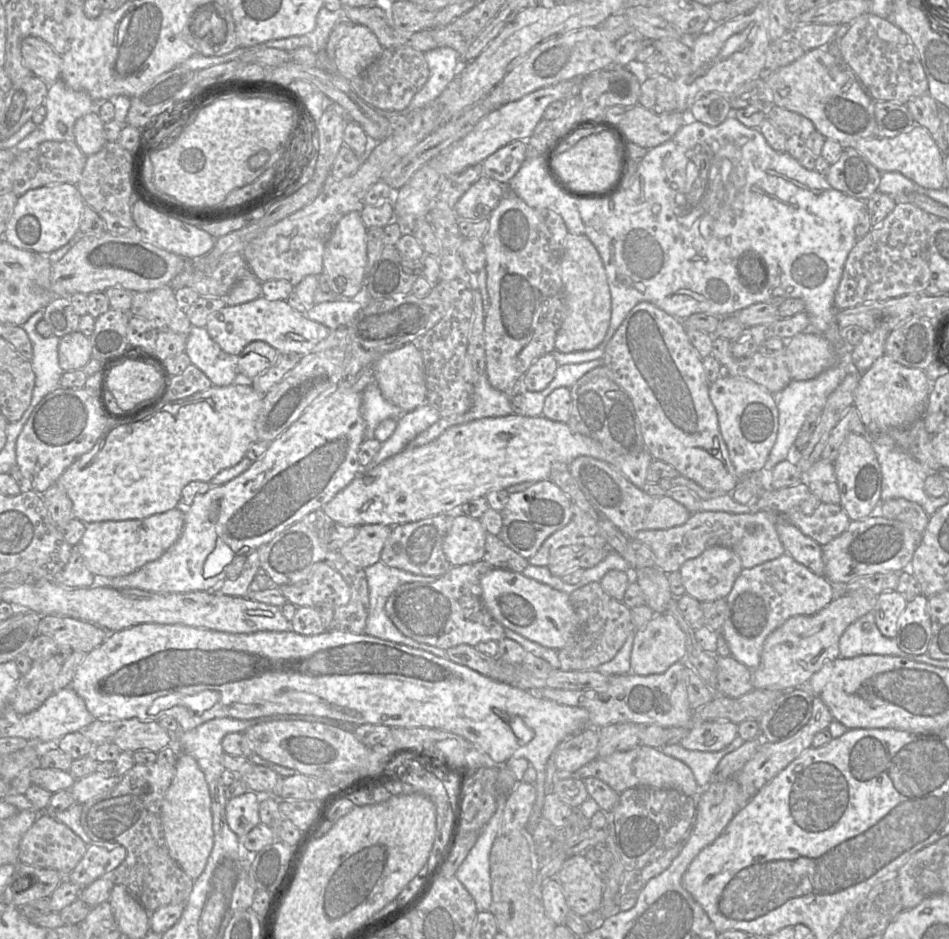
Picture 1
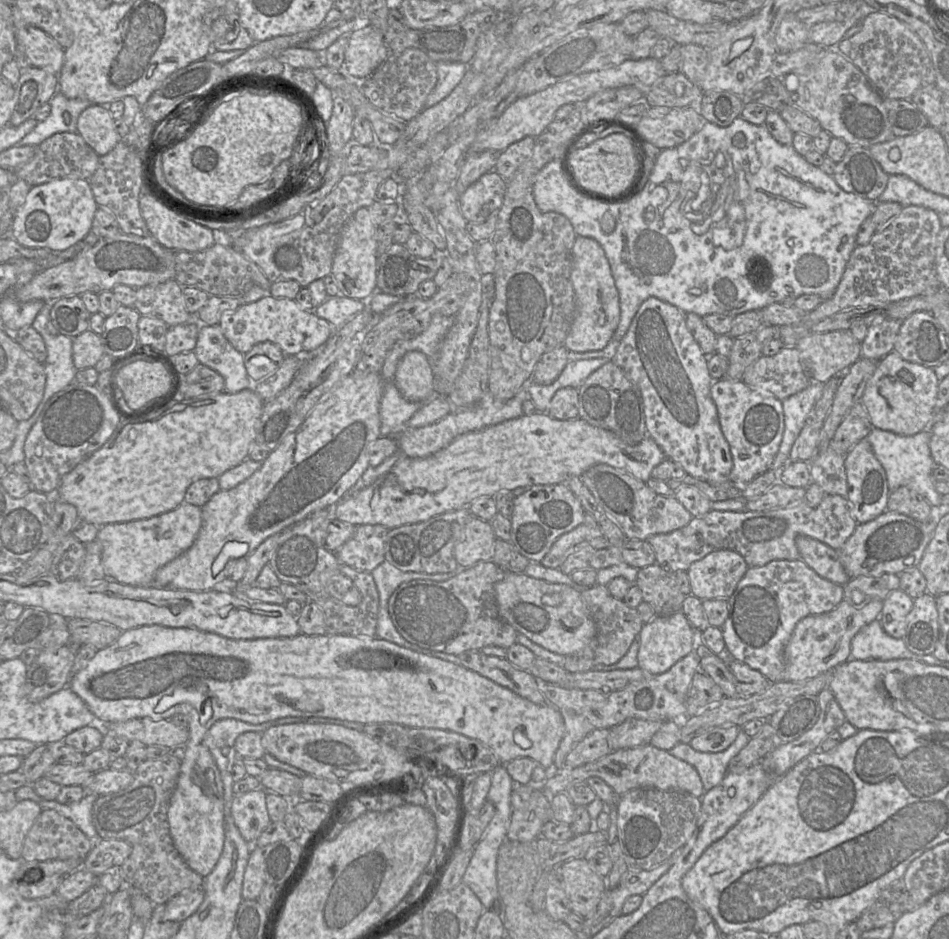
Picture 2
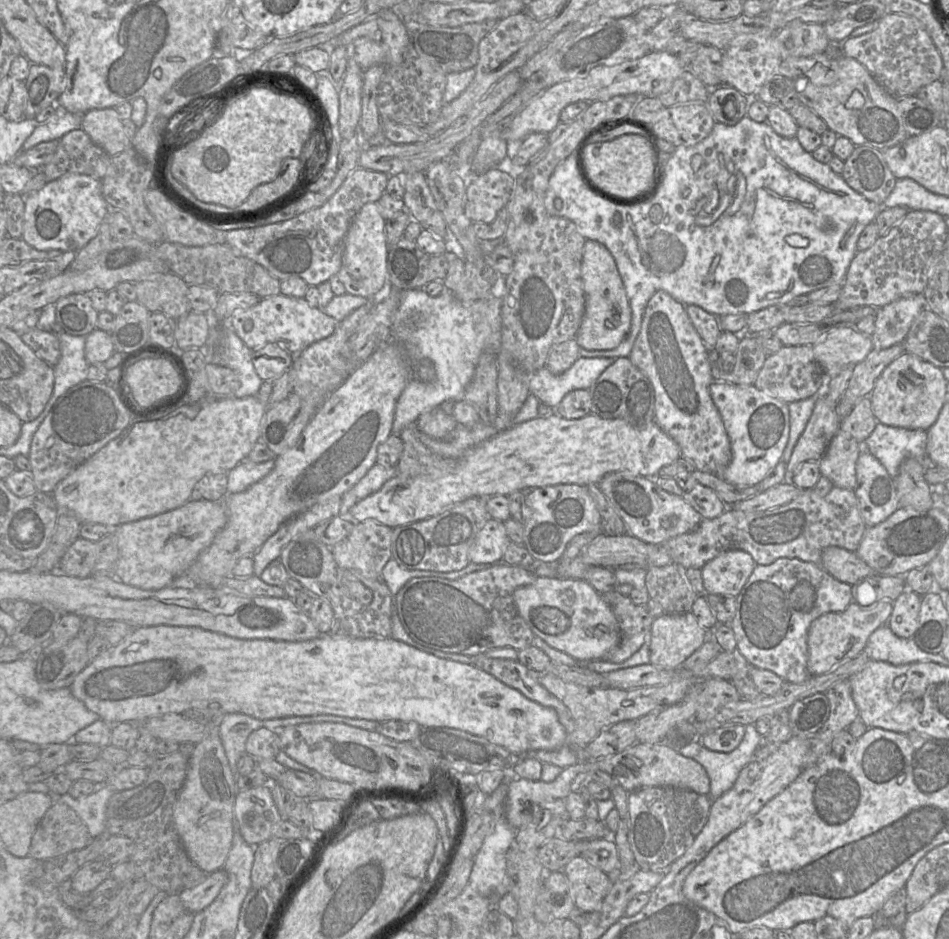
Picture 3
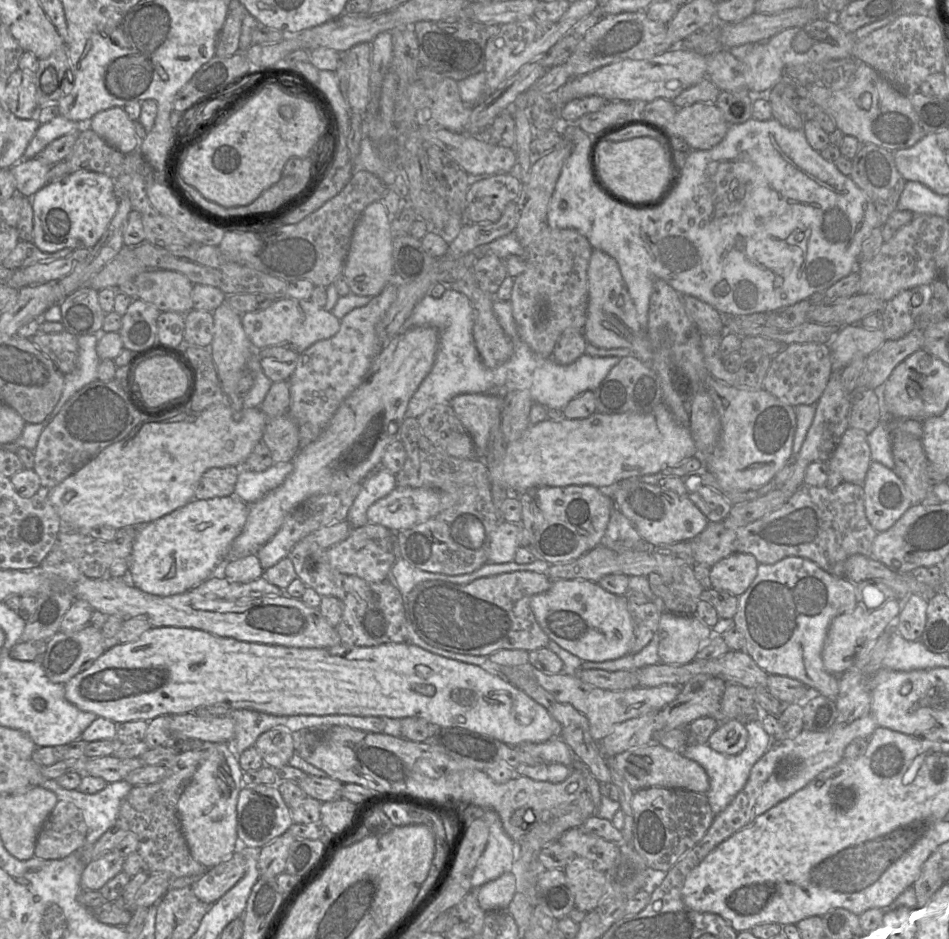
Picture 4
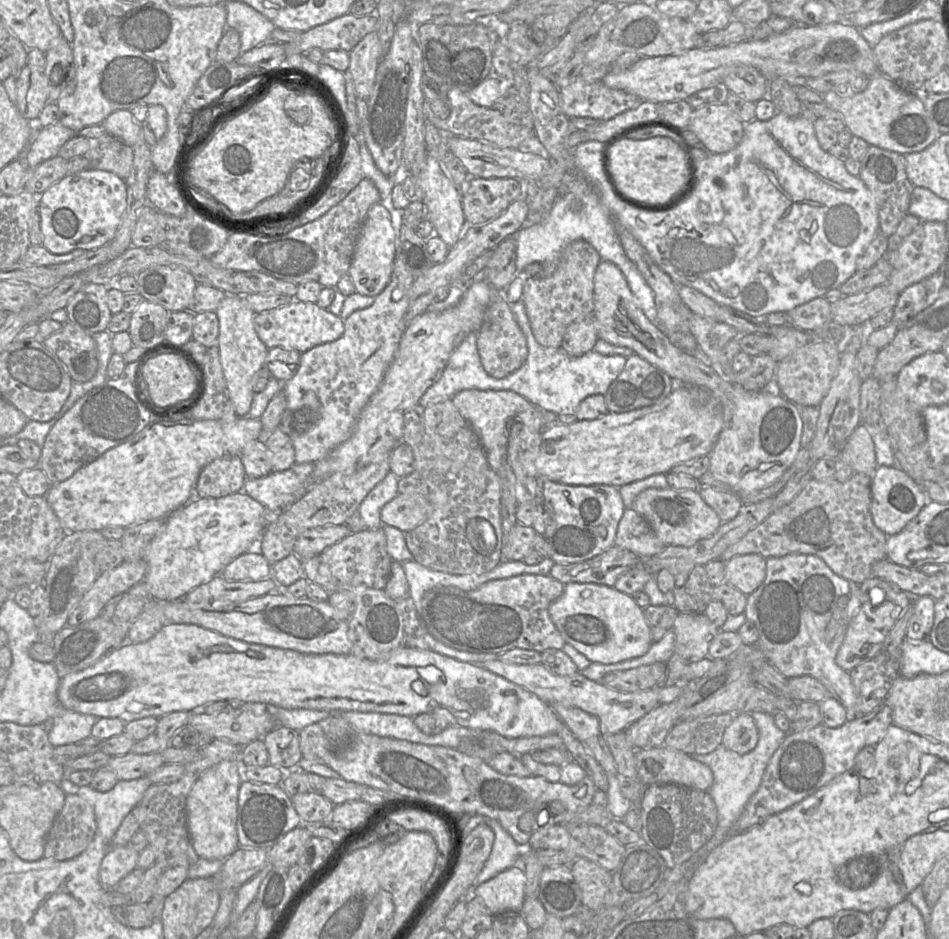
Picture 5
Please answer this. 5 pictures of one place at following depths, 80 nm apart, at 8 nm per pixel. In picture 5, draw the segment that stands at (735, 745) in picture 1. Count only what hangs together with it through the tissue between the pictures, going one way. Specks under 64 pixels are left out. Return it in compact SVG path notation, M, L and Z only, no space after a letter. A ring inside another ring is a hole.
M753 712L749 714L751 714L754 719L759 732L758 743L752 751L746 754L738 754L720 745L709 754L687 754L693 760L709 767L712 771L713 783L708 793L717 808L717 827L710 840L691 858L673 868L672 871L669 871L669 875L656 890L658 898L665 895L674 884L678 883L683 878L689 878L690 880L695 870L706 860L709 854L728 837L732 836L732 827L743 812L750 797L759 788L770 758L788 735L788 733L783 732L775 725L773 715L765 712Z

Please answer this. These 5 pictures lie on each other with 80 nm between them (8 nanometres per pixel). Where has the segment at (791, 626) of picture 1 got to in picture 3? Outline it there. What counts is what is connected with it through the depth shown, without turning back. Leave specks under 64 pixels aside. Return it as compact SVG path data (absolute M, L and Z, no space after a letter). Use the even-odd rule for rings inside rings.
M855 596L842 612L830 612L818 617L808 632L807 668L811 676L819 676L861 654L869 636L881 625L885 625L892 613L893 600L882 599L870 606L860 606Z

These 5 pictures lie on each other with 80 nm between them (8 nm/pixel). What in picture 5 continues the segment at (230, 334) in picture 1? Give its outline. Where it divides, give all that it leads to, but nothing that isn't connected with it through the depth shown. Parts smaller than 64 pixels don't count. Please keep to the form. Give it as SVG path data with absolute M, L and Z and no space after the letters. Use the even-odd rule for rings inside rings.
M295 299L287 305L256 313L254 328L268 349L283 347L302 353L321 343L340 338L344 333L344 319L321 308L317 303Z

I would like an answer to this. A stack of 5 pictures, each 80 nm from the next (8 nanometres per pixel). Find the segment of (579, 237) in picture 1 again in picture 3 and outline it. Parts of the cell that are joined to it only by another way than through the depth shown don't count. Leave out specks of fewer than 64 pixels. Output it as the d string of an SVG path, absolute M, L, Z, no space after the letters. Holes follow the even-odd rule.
M586 239L581 263L581 277L585 292L585 311L575 335L579 347L586 350L611 350L628 335L631 308L615 259L602 243Z

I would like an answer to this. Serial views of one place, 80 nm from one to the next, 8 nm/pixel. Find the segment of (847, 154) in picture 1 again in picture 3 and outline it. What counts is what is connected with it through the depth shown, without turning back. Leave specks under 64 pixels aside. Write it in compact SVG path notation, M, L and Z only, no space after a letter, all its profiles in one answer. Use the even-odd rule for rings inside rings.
M856 146L844 161L844 181L870 201L883 204L893 191L897 178L887 166L881 149Z

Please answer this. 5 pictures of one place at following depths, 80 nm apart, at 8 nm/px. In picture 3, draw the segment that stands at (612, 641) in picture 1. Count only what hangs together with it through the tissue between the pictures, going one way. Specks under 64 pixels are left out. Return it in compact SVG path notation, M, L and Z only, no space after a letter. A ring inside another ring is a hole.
M615 589L602 594L611 607L620 628L620 642L602 659L613 663L621 663L631 657L650 639L654 617L645 605L634 604L629 596L620 594Z

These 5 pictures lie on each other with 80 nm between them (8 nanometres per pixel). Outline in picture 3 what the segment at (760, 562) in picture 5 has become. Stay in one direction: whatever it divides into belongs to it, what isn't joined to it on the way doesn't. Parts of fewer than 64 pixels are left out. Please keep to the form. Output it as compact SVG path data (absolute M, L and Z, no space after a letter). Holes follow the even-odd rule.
M729 550L719 554L701 568L704 593L736 597L755 566L747 552Z

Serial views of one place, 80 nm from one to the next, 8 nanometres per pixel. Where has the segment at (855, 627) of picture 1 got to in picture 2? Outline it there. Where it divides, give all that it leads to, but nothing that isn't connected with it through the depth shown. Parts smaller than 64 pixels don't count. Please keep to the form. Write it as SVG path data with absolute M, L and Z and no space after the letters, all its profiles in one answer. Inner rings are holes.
M874 620L861 628L851 641L851 659L912 659L917 661L917 656L920 655L911 652L902 638L888 635L879 620Z

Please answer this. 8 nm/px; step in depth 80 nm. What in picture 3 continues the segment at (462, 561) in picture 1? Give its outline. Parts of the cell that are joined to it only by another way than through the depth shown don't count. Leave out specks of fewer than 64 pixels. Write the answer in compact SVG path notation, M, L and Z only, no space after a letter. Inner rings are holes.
M495 519L488 520L469 551L470 563L501 562L510 542L504 522Z

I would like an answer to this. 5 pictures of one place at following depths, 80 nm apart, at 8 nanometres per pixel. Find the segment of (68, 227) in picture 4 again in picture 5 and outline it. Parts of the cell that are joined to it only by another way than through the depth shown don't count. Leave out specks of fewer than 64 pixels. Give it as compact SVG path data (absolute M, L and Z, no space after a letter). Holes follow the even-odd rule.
M97 169L68 174L42 193L38 206L43 244L54 254L76 249L91 250L109 244L114 238L127 204L126 180Z

